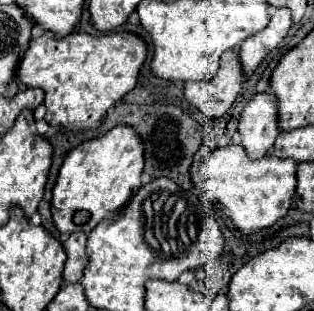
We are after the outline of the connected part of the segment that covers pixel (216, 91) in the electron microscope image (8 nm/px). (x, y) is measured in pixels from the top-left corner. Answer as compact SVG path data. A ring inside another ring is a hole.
M229 51L229 55L221 57L221 67L211 81L185 83L183 91L187 101L195 105L205 119L213 121L229 111L229 107L233 105L233 101L241 91L241 81L243 75L241 75L239 59L233 51Z

